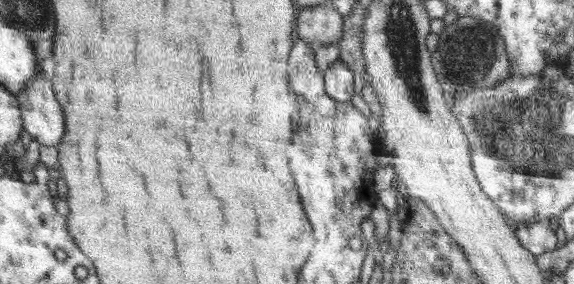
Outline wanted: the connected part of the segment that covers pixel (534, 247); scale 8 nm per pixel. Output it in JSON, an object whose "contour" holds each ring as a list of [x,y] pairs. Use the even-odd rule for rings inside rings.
{"contour":[[[548,222],[518,223],[517,237],[520,243],[534,257],[556,250],[558,239],[556,233],[549,227]]]}

